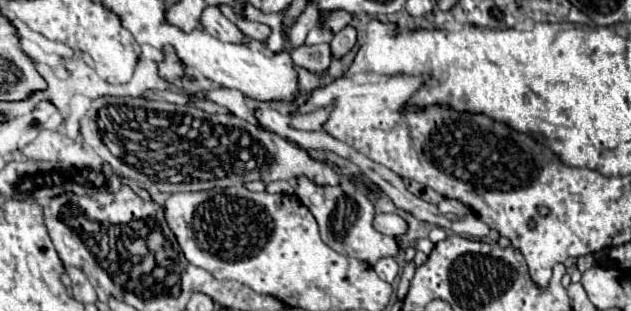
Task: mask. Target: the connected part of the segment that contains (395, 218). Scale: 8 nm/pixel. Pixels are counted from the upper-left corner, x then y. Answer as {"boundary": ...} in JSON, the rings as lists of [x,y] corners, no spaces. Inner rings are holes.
{"boundary":[[[387,213],[387,215],[377,215],[375,217],[375,229],[383,235],[389,237],[401,237],[407,231],[405,219],[401,219],[397,213]]]}

